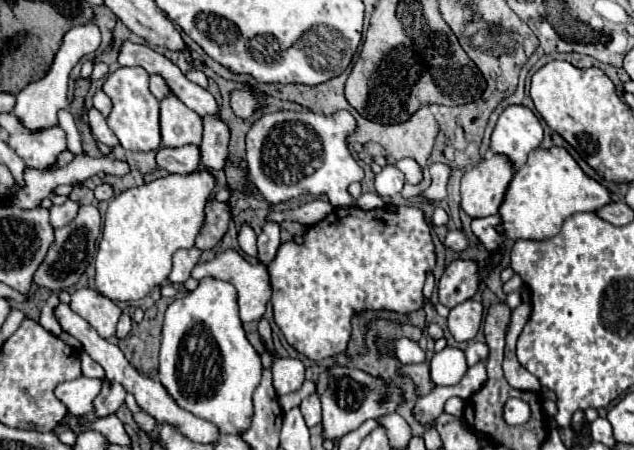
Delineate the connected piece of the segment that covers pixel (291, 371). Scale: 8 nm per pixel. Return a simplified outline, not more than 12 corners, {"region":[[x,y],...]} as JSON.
{"region":[[299,359],[273,361],[279,395],[299,389],[305,367]]}

